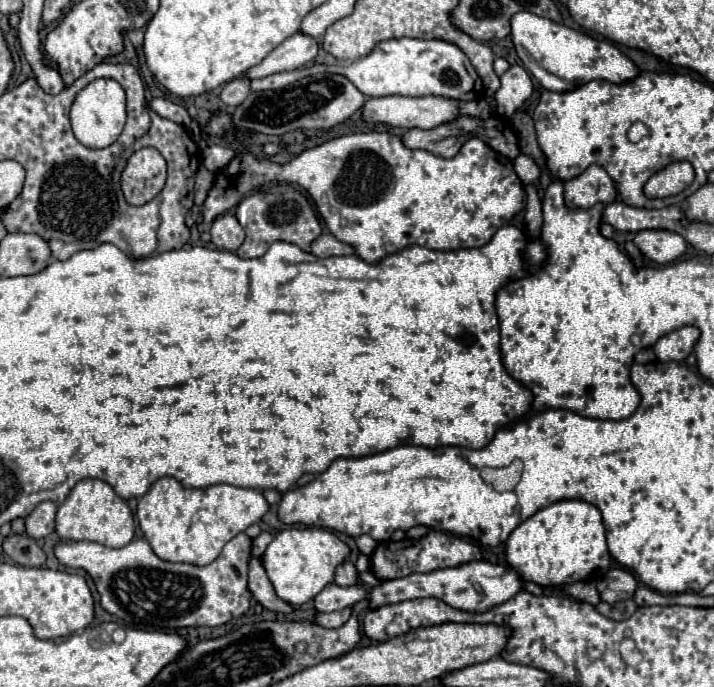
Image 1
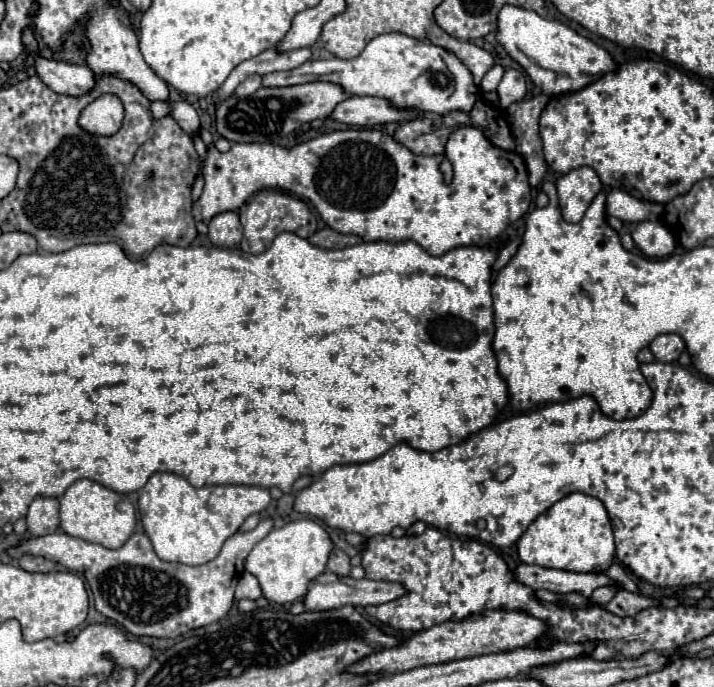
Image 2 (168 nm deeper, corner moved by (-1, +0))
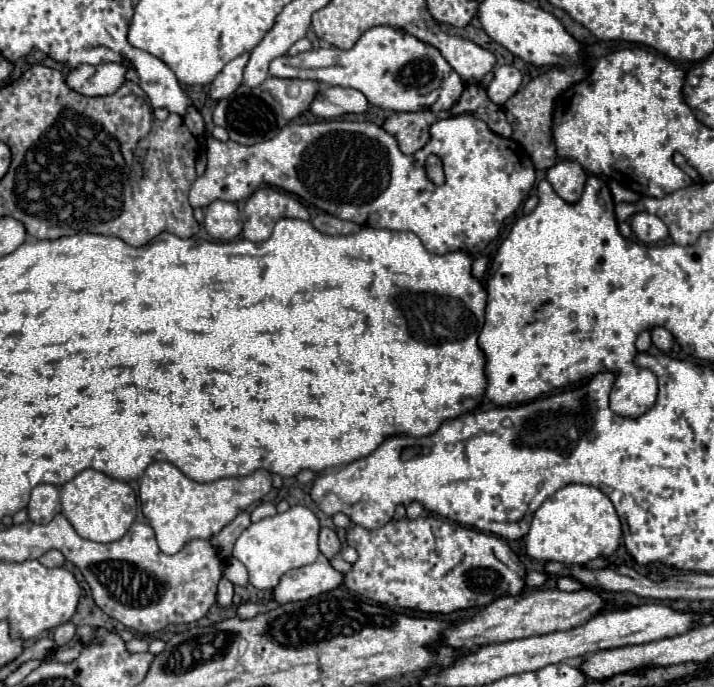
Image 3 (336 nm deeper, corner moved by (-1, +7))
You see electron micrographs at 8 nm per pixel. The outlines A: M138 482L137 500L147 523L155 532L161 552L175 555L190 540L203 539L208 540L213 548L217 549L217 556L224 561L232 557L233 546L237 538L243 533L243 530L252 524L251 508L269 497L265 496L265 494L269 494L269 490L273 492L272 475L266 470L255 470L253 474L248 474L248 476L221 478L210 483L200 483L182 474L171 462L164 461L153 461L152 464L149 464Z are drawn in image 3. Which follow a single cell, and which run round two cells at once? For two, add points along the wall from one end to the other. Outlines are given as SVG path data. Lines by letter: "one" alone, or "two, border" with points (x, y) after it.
A: two, border (249, 510), (241, 511), (208, 540)

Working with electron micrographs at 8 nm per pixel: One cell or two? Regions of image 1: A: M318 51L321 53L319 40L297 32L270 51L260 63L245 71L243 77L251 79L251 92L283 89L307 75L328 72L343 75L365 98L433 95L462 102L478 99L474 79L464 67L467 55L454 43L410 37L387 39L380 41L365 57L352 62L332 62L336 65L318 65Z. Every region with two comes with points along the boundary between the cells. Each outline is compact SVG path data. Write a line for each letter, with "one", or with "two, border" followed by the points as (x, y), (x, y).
A: two, border (317, 60), (293, 70), (273, 72), (251, 80)

